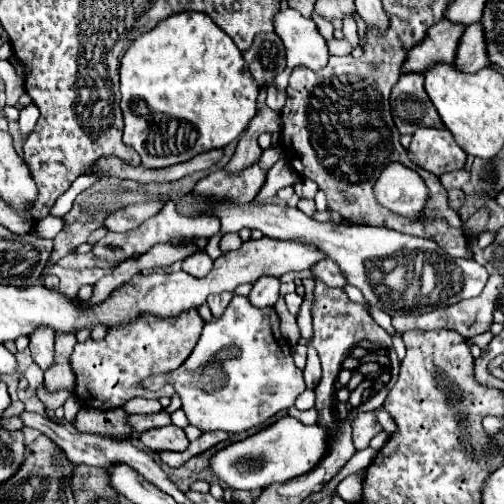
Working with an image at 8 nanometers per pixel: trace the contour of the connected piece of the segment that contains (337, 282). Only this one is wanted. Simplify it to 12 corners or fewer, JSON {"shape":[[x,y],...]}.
{"shape":[[332,260],[316,262],[310,272],[328,286],[342,288],[346,280]]}

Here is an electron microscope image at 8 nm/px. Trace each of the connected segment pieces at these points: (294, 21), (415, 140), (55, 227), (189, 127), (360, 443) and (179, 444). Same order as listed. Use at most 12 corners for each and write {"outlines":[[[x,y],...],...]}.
{"outlines":[[[288,8],[274,16],[286,46],[288,87],[294,66],[322,70],[328,46],[314,20]],[[448,130],[414,132],[408,156],[438,176],[468,154]],[[46,216],[32,228],[36,238],[54,238],[62,230],[62,218]],[[180,12],[120,60],[124,144],[166,168],[236,140],[258,86]],[[372,412],[358,414],[352,422],[356,450],[368,448],[380,424]],[[174,424],[146,430],[138,440],[154,450],[188,446],[182,428]]]}

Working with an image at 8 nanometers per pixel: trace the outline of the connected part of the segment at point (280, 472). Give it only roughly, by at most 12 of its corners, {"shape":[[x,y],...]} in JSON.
{"shape":[[282,416],[218,450],[208,472],[260,490],[310,472],[324,428]]}

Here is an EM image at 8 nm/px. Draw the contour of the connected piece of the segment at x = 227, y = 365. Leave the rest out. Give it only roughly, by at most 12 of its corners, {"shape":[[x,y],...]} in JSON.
{"shape":[[234,296],[168,382],[234,434],[306,390],[276,310]]}

